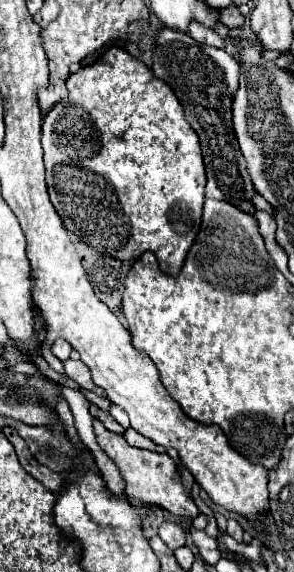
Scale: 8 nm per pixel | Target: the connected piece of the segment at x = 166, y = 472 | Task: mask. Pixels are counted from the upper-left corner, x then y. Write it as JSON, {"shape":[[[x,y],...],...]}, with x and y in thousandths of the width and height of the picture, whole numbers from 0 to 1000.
{"shape":[[[333,736],[333,778],[401,813],[401,820],[429,841],[429,862],[442,872],[469,872],[476,879],[503,879],[503,883],[537,883],[537,886],[578,893],[585,900],[619,900],[619,904],[673,900],[673,890],[667,890],[660,876],[646,872],[646,862],[633,858],[633,851],[599,823],[599,809],[571,792],[544,795],[544,792],[490,788],[490,785],[456,785],[429,774],[422,760],[361,753],[340,736]]]}

